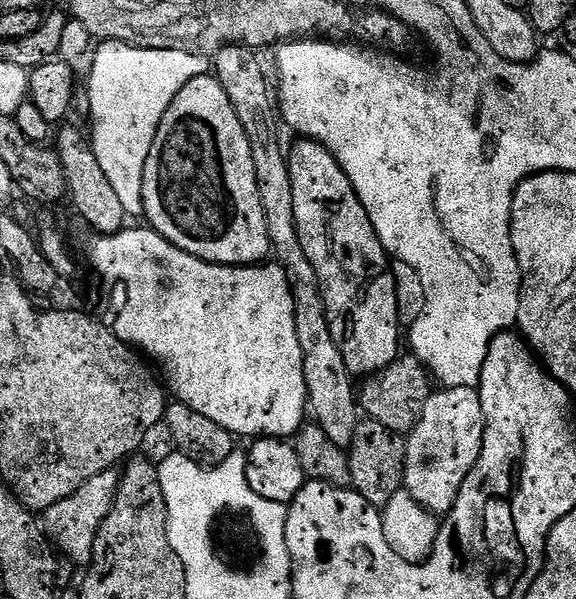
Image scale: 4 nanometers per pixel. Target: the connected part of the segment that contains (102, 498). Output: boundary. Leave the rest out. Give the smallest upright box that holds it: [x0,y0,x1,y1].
[42,468,121,568]

